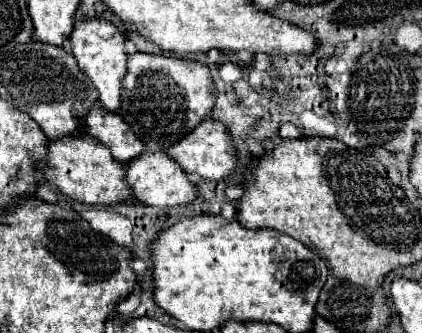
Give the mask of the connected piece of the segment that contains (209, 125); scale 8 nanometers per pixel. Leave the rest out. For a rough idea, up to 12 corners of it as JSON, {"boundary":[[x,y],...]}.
{"boundary":[[203,120],[165,148],[187,174],[221,180],[235,170],[227,128]]}

